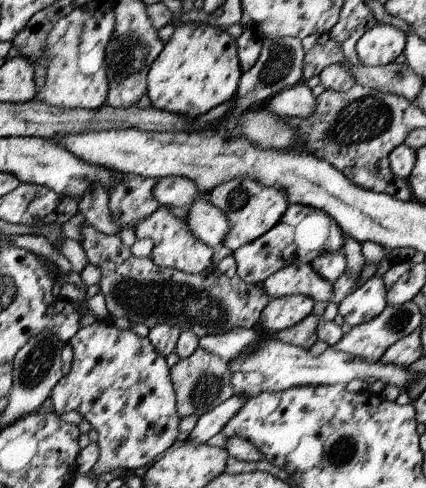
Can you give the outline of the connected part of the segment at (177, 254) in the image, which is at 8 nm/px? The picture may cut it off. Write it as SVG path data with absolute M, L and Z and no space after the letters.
M160 205L153 214L135 224L136 238L151 238L154 246L151 260L156 266L175 268L176 270L199 274L212 264L213 249L204 244L187 226L183 218L176 218L168 207Z

